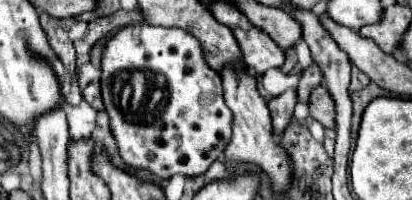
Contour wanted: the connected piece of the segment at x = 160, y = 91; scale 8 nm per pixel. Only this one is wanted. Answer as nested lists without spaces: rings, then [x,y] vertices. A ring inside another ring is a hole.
[[[144,24],[142,28],[132,28],[126,26],[122,30],[118,30],[104,46],[102,50],[102,76],[100,76],[100,86],[102,86],[102,102],[104,108],[110,116],[110,132],[116,140],[120,158],[124,160],[124,164],[132,170],[148,170],[150,174],[154,174],[158,180],[170,180],[176,174],[182,176],[200,176],[204,174],[210,164],[220,156],[220,152],[228,146],[230,138],[232,138],[232,110],[226,106],[224,96],[222,96],[222,78],[220,74],[216,74],[206,62],[204,62],[204,52],[200,42],[196,42],[196,38],[192,38],[192,34],[180,30],[180,28],[164,28],[164,26],[152,26],[152,24]]]

